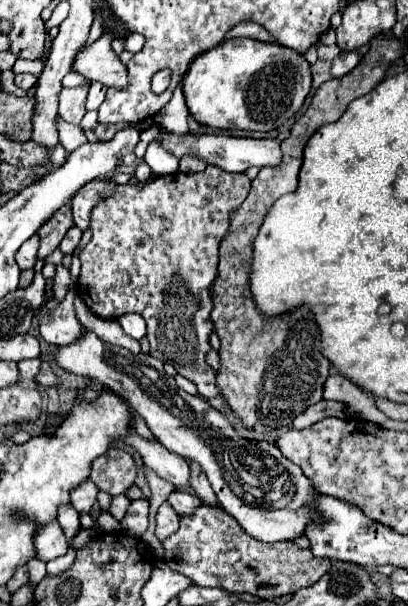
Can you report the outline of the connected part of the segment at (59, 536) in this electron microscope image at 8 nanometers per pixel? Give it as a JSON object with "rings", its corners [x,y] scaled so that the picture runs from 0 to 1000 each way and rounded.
{"rings":[[[130,858],[115,868],[105,868],[91,878],[86,904],[91,904],[91,921],[100,921],[110,927],[164,914],[164,891],[159,891],[159,881],[154,881],[154,875],[150,875],[140,858]]]}

